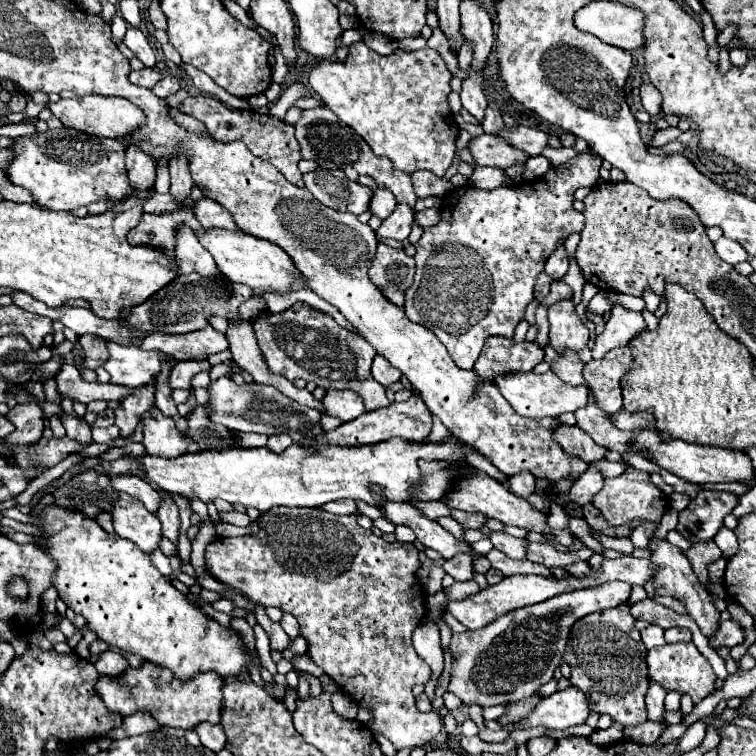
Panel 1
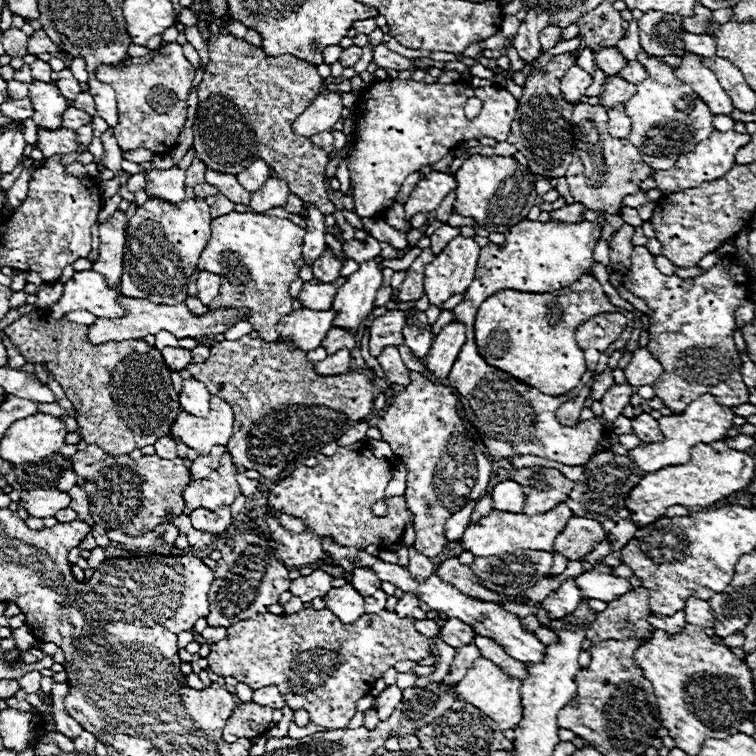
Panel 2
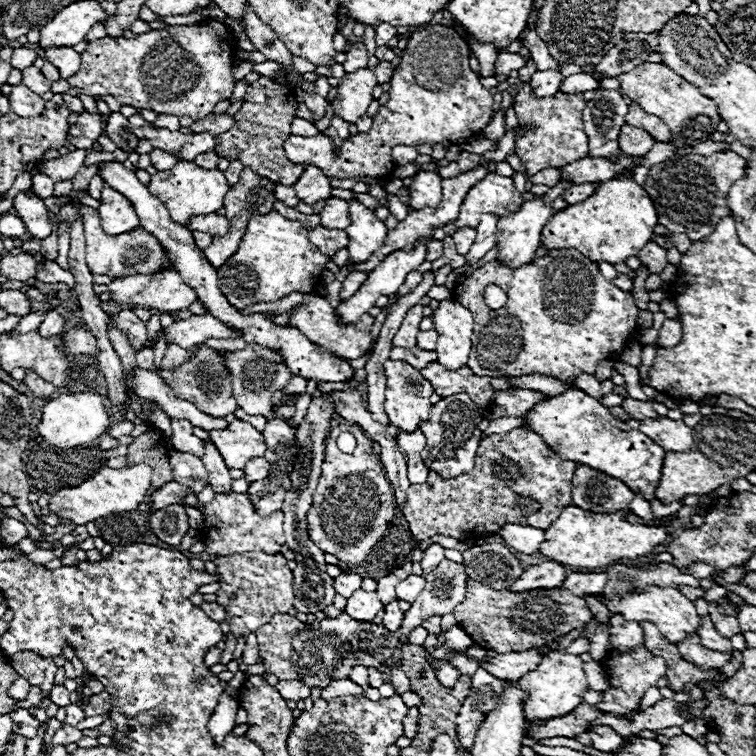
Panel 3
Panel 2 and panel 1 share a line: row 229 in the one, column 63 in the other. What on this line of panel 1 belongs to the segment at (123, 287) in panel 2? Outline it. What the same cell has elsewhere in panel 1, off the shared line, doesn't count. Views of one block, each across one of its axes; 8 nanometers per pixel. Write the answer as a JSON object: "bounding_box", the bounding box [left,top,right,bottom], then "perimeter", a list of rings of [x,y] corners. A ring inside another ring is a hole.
{"bounding_box":[8,128,130,212],"perimeter":[[[60,128],[22,136],[12,150],[16,158],[8,168],[10,180],[24,186],[42,208],[70,212],[96,202],[116,204],[130,190],[124,166],[124,146],[118,140],[94,138],[72,128]]]}

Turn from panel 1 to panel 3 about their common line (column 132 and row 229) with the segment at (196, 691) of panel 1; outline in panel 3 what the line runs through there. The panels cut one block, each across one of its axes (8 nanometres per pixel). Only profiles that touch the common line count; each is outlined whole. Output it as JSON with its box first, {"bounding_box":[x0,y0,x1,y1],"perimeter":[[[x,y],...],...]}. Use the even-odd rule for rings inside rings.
{"bounding_box":[644,152,746,242],"perimeter":[[[716,152],[712,156],[702,156],[702,154],[686,154],[686,156],[672,156],[660,164],[654,164],[648,172],[648,178],[644,182],[646,192],[654,200],[656,212],[658,212],[658,224],[668,228],[674,234],[686,234],[692,242],[702,240],[710,236],[716,228],[716,224],[724,218],[730,216],[730,208],[726,206],[726,196],[730,192],[730,186],[742,178],[746,170],[746,160],[738,156],[736,152]]]}

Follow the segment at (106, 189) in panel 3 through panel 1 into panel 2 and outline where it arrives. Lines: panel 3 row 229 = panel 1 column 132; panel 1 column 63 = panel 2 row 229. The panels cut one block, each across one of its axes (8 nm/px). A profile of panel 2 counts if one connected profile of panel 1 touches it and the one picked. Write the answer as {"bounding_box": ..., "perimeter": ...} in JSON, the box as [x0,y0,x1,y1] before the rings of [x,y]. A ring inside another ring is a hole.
{"bounding_box":[92,212,124,286],"perimeter":[[[114,212],[98,228],[98,260],[92,264],[94,272],[100,272],[108,286],[118,286],[122,276],[122,256],[124,256],[124,212]]]}

